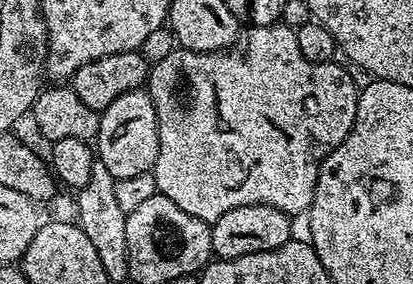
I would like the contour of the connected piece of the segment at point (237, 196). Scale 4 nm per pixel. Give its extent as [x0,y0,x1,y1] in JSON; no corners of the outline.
[148,21,359,224]

